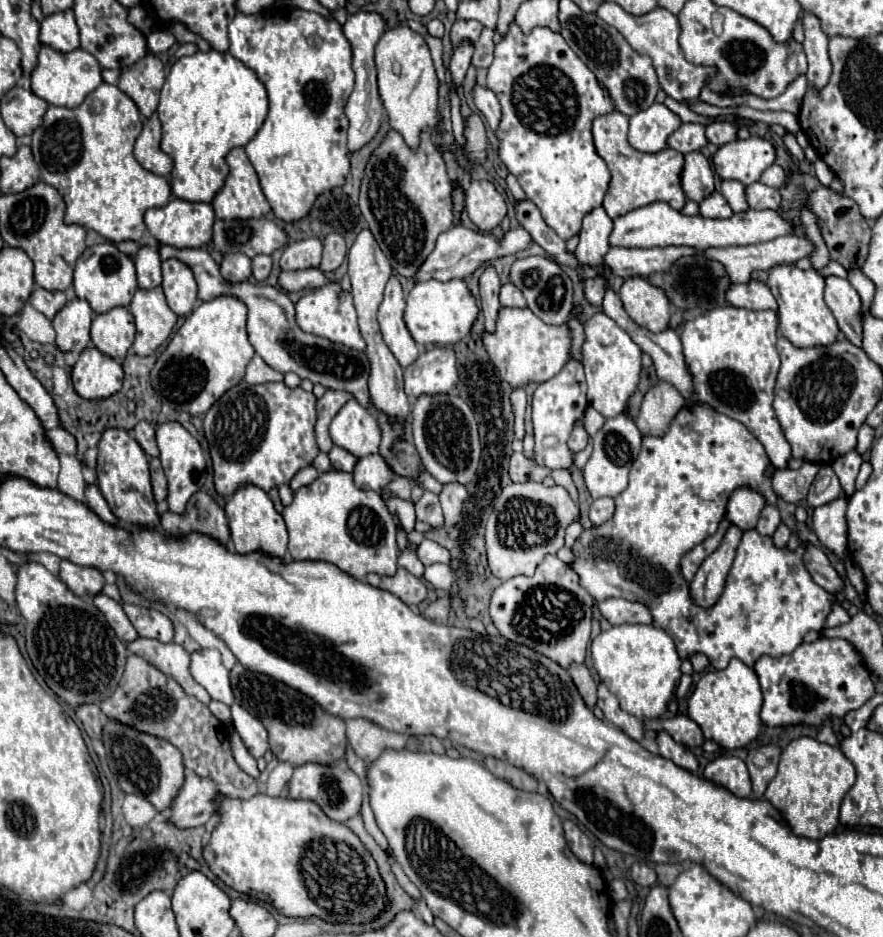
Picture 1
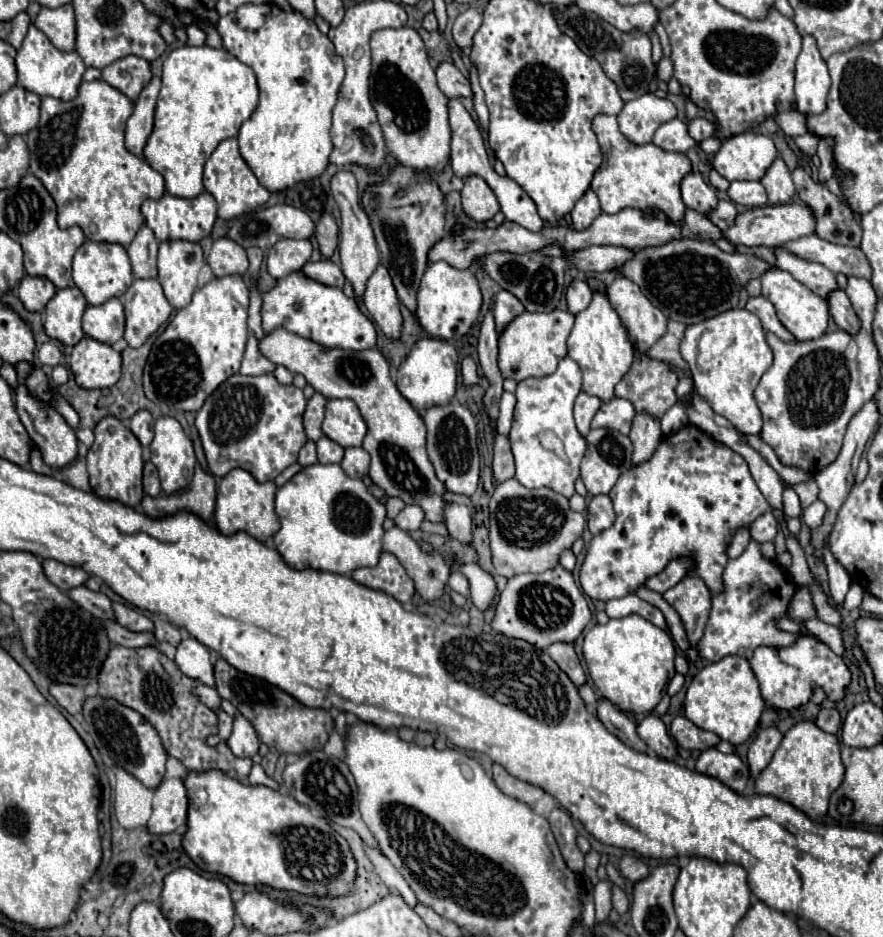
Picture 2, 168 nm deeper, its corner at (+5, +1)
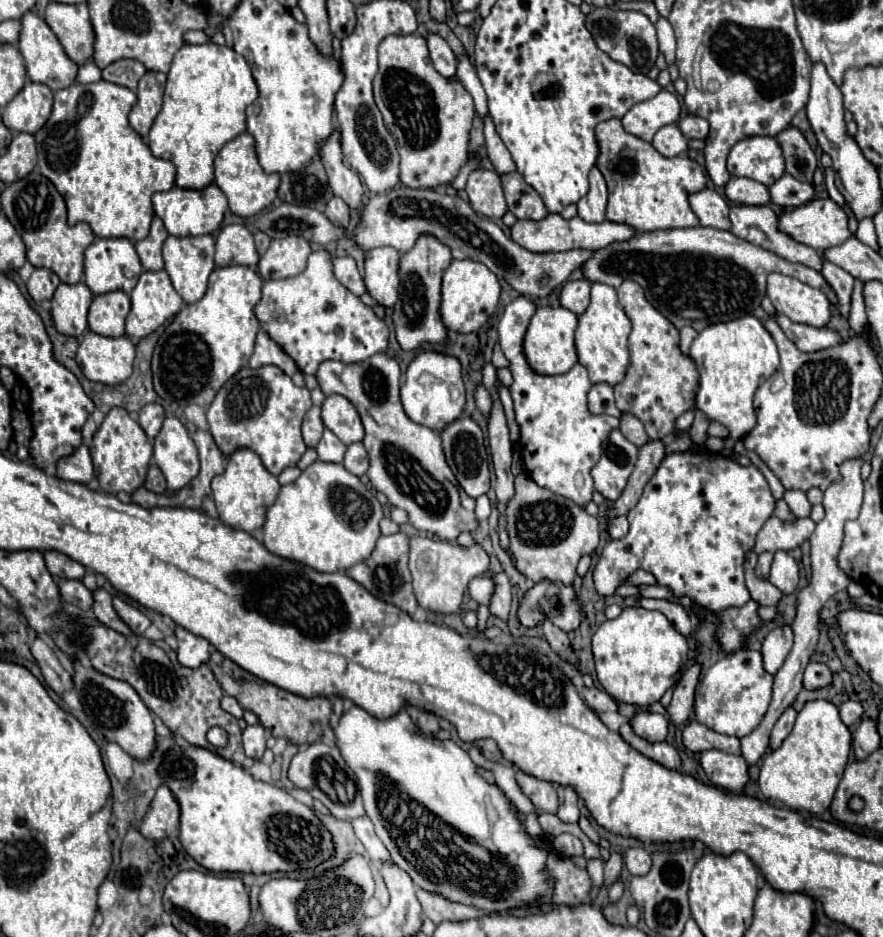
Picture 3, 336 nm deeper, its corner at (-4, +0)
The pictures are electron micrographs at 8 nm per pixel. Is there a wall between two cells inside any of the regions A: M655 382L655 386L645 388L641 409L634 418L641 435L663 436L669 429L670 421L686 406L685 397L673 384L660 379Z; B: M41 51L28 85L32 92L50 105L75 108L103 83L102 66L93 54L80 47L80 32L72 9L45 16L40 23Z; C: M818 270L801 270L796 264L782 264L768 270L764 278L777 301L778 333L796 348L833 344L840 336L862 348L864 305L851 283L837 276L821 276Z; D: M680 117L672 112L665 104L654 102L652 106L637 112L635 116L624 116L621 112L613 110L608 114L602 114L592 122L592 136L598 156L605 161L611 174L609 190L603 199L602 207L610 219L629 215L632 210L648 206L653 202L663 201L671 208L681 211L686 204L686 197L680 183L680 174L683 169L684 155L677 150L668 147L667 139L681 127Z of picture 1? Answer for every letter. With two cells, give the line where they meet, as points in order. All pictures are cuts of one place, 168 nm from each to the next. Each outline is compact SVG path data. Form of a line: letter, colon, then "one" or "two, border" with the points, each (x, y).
A: one
B: two, border (42, 45), (49, 45), (65, 53), (80, 47)
C: two, border (825, 278), (824, 303), (834, 317), (841, 335)
D: two, border (629, 117), (627, 140), (634, 147), (649, 153), (668, 147)

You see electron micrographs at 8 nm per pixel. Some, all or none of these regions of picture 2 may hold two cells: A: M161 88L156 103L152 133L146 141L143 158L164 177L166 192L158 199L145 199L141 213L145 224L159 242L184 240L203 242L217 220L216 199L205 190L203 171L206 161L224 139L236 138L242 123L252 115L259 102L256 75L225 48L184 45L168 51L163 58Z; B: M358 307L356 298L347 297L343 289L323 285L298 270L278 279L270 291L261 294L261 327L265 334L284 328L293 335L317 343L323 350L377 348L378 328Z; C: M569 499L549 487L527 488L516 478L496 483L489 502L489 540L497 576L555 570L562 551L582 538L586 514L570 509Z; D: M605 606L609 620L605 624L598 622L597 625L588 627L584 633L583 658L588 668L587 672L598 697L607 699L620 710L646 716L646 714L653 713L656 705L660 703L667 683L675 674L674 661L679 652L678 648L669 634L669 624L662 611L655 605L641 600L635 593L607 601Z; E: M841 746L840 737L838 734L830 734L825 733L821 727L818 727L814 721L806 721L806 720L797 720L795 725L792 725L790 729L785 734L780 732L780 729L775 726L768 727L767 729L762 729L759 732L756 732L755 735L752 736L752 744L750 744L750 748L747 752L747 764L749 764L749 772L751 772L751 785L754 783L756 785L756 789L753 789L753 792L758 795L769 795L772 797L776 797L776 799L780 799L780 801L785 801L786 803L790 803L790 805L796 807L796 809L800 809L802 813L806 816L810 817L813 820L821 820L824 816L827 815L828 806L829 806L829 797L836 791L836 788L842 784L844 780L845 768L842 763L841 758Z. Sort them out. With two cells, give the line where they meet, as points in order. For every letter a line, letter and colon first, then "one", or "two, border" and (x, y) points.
A: two, border (205, 190), (191, 198), (176, 196), (166, 192)
B: one
C: one
D: two, border (609, 618), (635, 612), (667, 630)
E: two, border (783, 734), (767, 764), (751, 779)

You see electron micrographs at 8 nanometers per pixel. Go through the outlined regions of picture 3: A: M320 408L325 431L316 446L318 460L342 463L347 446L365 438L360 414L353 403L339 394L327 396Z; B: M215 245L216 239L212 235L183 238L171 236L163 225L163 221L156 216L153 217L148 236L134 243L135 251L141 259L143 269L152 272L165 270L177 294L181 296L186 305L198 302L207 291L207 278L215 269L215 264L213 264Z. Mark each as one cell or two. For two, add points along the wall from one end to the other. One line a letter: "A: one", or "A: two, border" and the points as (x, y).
A: two, border (325, 429), (329, 429), (346, 446)
B: two, border (170, 235), (162, 244), (161, 249), (164, 269)

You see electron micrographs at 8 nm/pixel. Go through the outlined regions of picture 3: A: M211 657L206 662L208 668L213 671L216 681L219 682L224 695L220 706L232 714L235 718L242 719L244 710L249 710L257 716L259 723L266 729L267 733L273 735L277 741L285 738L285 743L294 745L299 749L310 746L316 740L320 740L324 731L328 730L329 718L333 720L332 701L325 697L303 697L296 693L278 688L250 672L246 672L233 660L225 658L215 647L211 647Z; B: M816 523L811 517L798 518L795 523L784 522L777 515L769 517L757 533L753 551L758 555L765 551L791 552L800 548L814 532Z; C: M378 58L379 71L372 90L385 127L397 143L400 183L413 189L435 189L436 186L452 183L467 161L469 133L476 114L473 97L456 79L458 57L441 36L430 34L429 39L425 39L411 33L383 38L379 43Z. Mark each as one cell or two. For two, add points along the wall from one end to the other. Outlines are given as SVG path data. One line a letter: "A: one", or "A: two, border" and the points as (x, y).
A: two, border (224, 694), (230, 695), (244, 709)
B: one
C: two, border (427, 39), (428, 56), (433, 66), (446, 78), (455, 79)

